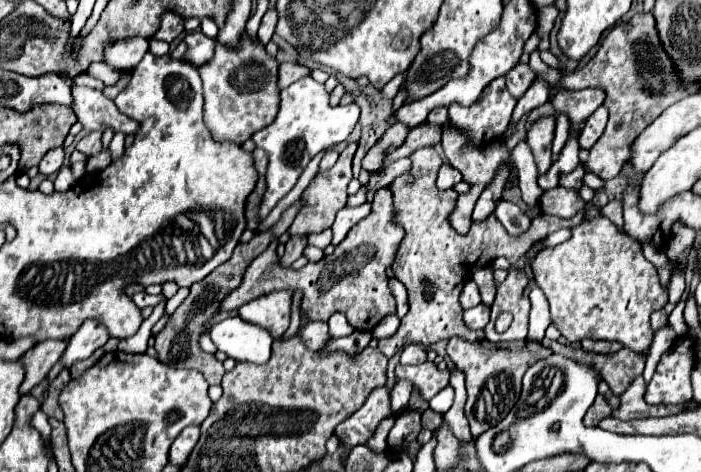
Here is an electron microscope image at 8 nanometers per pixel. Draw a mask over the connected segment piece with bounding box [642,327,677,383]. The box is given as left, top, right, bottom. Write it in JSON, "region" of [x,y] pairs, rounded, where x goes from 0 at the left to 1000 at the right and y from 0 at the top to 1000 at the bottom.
{"region":[[[947,693],[933,703],[932,722],[916,792],[923,811],[930,803],[943,752],[956,739],[964,720],[966,710],[956,693]]]}

